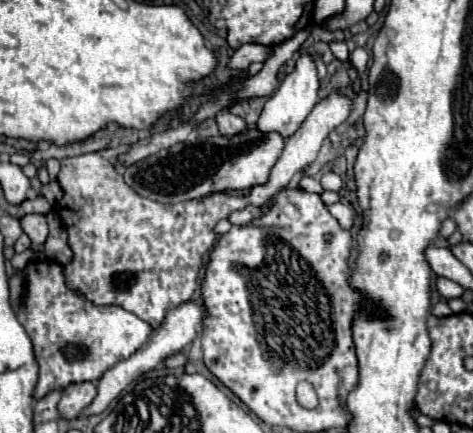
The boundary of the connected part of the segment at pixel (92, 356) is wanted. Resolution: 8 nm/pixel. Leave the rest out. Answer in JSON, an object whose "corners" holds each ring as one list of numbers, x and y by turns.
{"corners":[[54,260,28,262,24,274,26,298,18,310,18,320,34,344,40,366,34,390,36,400,50,390,76,382,98,382,106,370,130,358,152,334,152,326,136,314,120,306,90,306,80,294,68,290,62,278,62,266]]}

